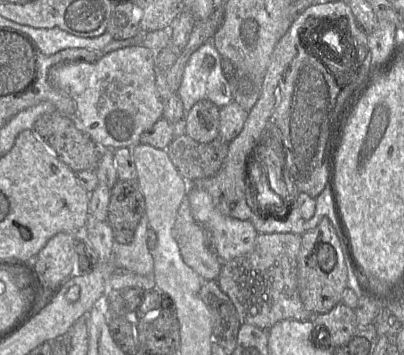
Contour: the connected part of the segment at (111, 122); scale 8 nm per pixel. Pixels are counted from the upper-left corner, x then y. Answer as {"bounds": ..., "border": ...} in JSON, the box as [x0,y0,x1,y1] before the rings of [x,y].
{"bounds":[58,46,163,149],"border":[[[129,46],[114,50],[104,54],[95,62],[79,62],[67,63],[58,67],[58,70],[65,72],[64,90],[74,100],[76,104],[76,114],[72,117],[82,131],[84,131],[101,149],[117,149],[120,147],[132,148],[137,143],[140,143],[140,136],[145,131],[149,130],[160,118],[163,118],[163,105],[159,98],[156,89],[156,69],[154,66],[155,52],[143,46]]]}

